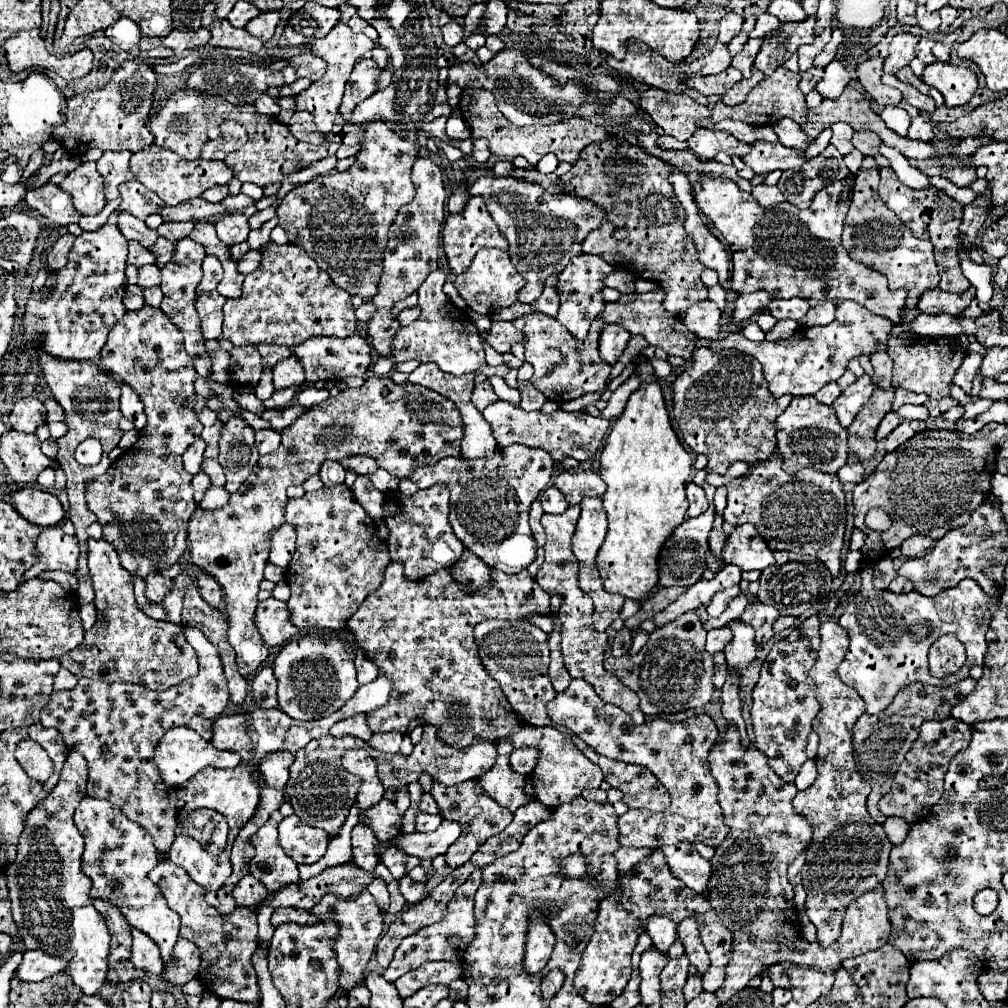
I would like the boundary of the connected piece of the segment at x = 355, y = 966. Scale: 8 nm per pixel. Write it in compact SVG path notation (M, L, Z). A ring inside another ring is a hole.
M363 890L355 900L343 900L333 894L327 894L311 912L317 916L317 920L331 918L341 924L341 934L335 940L335 952L337 952L337 962L341 966L341 988L349 992L353 986L363 982L365 966L375 952L377 938L383 932L383 914L377 908L375 898L367 890Z

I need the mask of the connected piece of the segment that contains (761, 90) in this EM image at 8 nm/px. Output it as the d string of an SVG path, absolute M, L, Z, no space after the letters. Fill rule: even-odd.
M777 68L769 78L761 80L747 96L747 100L739 106L725 106L723 102L717 102L713 108L713 120L721 122L725 118L731 120L741 120L747 124L775 124L781 118L793 118L799 126L805 124L807 120L807 106L805 106L805 94L799 90L799 74L787 70L787 68Z

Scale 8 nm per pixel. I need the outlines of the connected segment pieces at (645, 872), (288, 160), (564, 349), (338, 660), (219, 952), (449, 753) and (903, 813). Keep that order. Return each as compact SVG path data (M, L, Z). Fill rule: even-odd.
M653 850L649 858L643 858L633 866L633 870L619 876L619 892L607 896L599 906L599 916L595 920L595 932L583 952L581 966L575 974L577 992L591 1004L611 1004L613 998L623 994L631 978L631 954L637 946L637 938L645 932L645 922L651 914L665 916L673 922L681 922L697 914L697 926L703 940L703 946L709 952L709 972L702 975L703 988L707 992L717 992L725 980L725 966L731 960L731 930L725 928L717 912L709 906L709 900L703 894L689 890L679 878L673 878L665 856L661 850Z
M229 102L229 114L231 120L239 122L247 130L247 144L239 150L229 154L227 166L237 174L241 182L253 182L257 186L265 186L269 182L281 182L293 172L299 172L307 168L309 164L327 158L327 148L325 146L315 146L297 140L291 132L289 126L277 122L273 116L265 116L255 112L253 104L231 104Z
M525 314L517 320L513 320L517 330L525 334L525 360L535 368L535 374L531 376L531 384L541 390L547 400L553 402L567 402L575 400L587 392L601 392L605 390L607 378L611 374L611 366L605 364L599 356L599 336L605 326L601 318L593 320L593 326L585 340L577 340L551 316L545 314Z
M301 636L287 642L273 662L279 682L279 708L295 720L319 720L337 712L359 688L353 660L351 644L341 638Z
M159 862L149 872L149 880L161 888L169 908L181 916L179 938L185 938L199 948L201 966L199 966L197 980L205 986L205 990L217 994L219 998L231 998L237 1002L249 1002L259 1006L261 994L259 994L257 976L251 964L251 956L259 944L257 914L245 906L239 906L235 908L235 912L226 916L221 915L205 901L206 889L197 886L197 882L193 882L189 874L181 870L181 866L173 866L173 862Z
M425 726L421 742L413 748L413 752L409 756L385 754L385 752L373 750L373 756L375 756L375 762L377 762L377 774L379 774L379 780L383 782L385 788L405 788L407 784L417 780L421 772L427 772L433 780L439 780L443 784L461 784L469 778L479 778L481 774L485 774L495 764L497 752L495 752L493 742L475 740L469 748L455 750L451 746L441 744L441 740L435 736L435 732L437 730L433 726ZM393 772L399 772L399 778L393 776Z
M953 718L925 721L919 733L919 738L913 742L911 750L907 752L905 760L901 762L895 774L891 792L885 794L879 802L879 810L885 816L899 816L899 818L905 818L909 824L915 824L921 818L925 818L925 814L929 814L929 810L937 804L943 790L943 776L951 758L959 750L967 748L971 738L971 728Z

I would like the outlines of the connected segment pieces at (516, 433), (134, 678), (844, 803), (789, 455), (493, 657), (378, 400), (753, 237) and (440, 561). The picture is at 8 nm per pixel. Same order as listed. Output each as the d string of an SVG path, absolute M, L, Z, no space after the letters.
M503 400L495 402L493 406L487 406L483 410L483 418L491 424L493 436L499 446L525 444L529 448L541 448L547 450L555 462L563 462L565 458L575 458L577 462L591 460L595 452L601 448L603 438L607 436L611 426L609 420L595 418L591 414L585 416L583 412L565 412L565 410L557 410L553 414L543 414L539 410L527 412Z
M89 538L89 574L95 588L97 622L85 632L85 640L77 650L59 658L63 668L77 678L97 678L105 682L125 680L159 692L197 674L197 656L183 636L183 626L157 622L137 608L133 600L133 578L121 566L113 546L103 538Z
M835 620L823 622L819 636L821 646L811 668L811 678L815 680L817 698L821 702L821 710L813 720L813 730L819 734L819 774L807 790L797 792L793 808L813 826L813 842L807 848L807 866L801 872L801 878L807 890L807 914L817 928L817 940L821 946L829 946L841 932L841 920L847 904L885 880L893 844L883 832L883 826L867 812L865 800L871 786L863 780L855 764L851 728L865 712L865 702L857 690L845 686L837 676L837 666L845 656L849 636Z
M797 396L791 400L787 410L777 418L775 424L777 424L777 450L783 458L785 472L795 472L801 468L801 464L805 464L815 470L835 474L847 462L847 430L839 424L833 406L819 404L813 396Z
M483 620L475 626L475 640L485 670L501 682L501 690L509 704L531 726L553 726L545 712L547 702L557 694L547 676L549 668L549 644L547 634L525 620Z
M369 376L361 388L347 388L337 394L337 398L327 398L325 402L313 406L309 412L299 416L289 428L281 432L281 446L273 454L265 454L253 466L251 476L241 484L241 488L231 494L229 502L217 510L201 510L197 508L189 520L189 554L191 562L201 570L213 574L225 592L225 610L229 622L229 644L235 648L235 662L239 672L245 678L251 678L259 666L269 656L265 642L255 630L255 608L259 584L263 580L263 568L269 558L269 542L273 532L285 522L285 490L293 484L303 484L309 476L317 474L325 460L339 460L353 454L371 456L379 468L387 470L397 478L409 478L415 468L425 464L437 464L447 456L461 456L459 444L463 438L463 422L459 418L459 410L445 396L417 386L417 384L395 384L391 378Z
M703 174L693 188L693 198L699 210L715 224L731 248L731 288L735 292L749 294L765 290L775 294L773 298L797 296L811 300L811 306L825 300L831 300L833 304L853 300L865 306L869 312L899 324L905 312L907 290L889 290L883 274L851 260L841 246L843 220L849 208L849 198L841 200L843 190L845 180L823 188L807 210L799 210L789 202L763 208L749 192L741 192L733 180Z
M435 484L419 490L413 496L405 496L399 490L385 494L385 524L389 528L387 548L391 560L403 564L403 574L409 580L421 580L437 570L449 568L461 558L463 544L449 526L449 488Z

